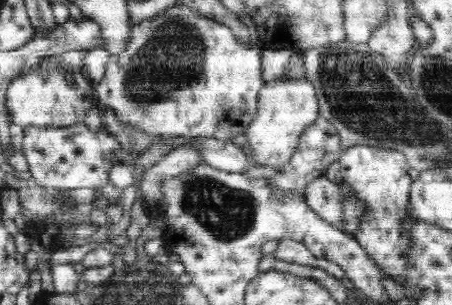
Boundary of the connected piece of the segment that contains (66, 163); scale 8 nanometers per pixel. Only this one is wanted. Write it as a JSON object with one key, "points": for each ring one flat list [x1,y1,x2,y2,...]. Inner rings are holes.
{"points":[[82,121,68,127,25,127,20,129,20,133,31,181,48,189,100,189,108,183,108,173,114,165,122,163,134,166,140,158,140,154,124,150,118,139,105,128,92,131]]}

